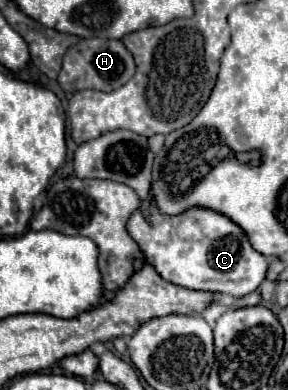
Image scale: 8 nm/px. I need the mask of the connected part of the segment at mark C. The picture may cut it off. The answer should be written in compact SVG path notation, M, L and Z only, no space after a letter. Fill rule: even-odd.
M151 195L149 221L145 221L143 215L139 217L139 213L135 213L129 217L125 227L143 251L145 261L173 285L243 297L255 291L267 275L267 257L253 249L249 237L245 231L241 231L241 227L237 227L237 223L217 211L209 211L205 207L189 207L177 215L165 215ZM179 223L185 223L185 237L177 233Z

